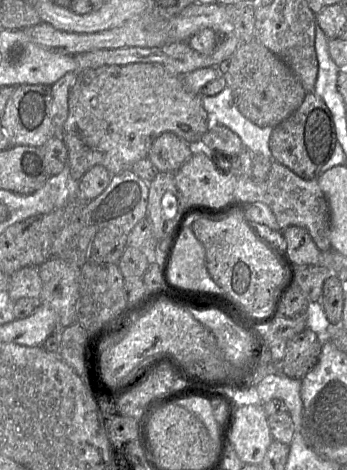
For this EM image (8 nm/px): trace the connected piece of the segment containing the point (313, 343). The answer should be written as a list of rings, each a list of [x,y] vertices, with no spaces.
[[[310,328],[289,339],[279,372],[291,379],[302,380],[317,365],[322,344],[323,338]]]

